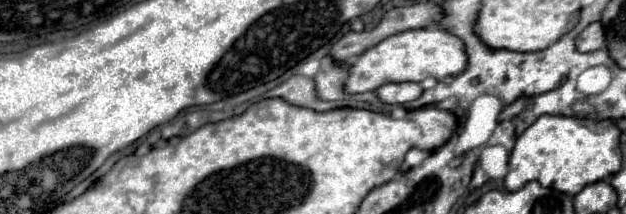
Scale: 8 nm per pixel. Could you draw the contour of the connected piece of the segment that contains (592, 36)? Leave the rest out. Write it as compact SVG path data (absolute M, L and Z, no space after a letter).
M591 23L579 37L577 37L577 49L587 53L587 51L597 51L605 47L605 29L601 23Z

